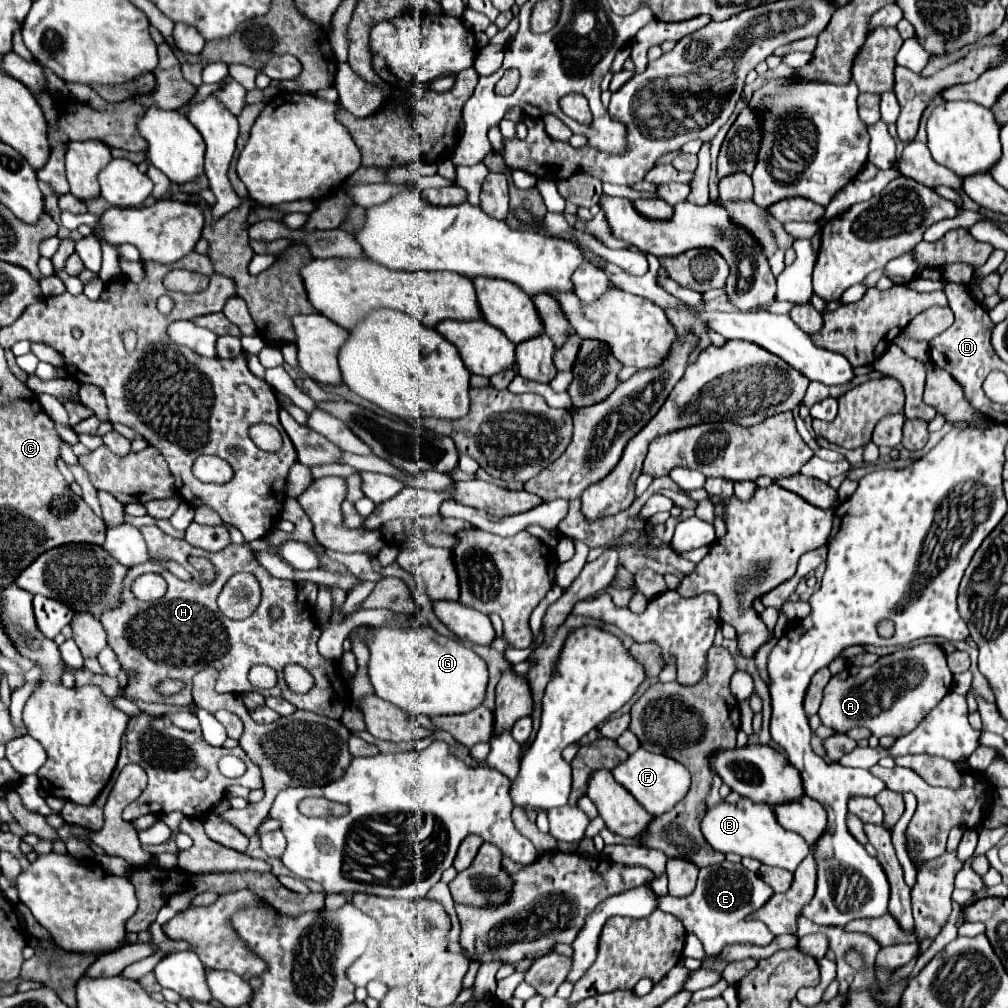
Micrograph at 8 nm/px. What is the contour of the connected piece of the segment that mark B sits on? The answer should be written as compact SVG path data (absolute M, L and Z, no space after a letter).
M740 799L736 805L724 801L714 809L708 809L702 821L702 833L716 851L754 857L764 865L780 867L792 873L802 863L802 859L810 853L810 845L798 833L788 831L778 823L774 807L766 803L754 803L750 799Z

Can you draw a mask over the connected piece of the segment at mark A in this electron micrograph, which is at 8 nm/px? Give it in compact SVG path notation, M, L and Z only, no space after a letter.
M922 643L910 649L900 649L880 657L870 667L846 667L834 675L820 705L822 725L836 733L846 733L852 727L866 727L874 737L902 737L914 731L922 719L934 709L952 687L952 671L946 665L946 653L936 643Z

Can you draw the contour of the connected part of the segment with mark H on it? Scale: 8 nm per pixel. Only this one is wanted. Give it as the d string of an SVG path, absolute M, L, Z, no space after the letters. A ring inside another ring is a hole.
M156 525L142 527L140 529L146 545L150 559L142 565L130 567L126 581L124 581L124 593L122 593L122 605L106 611L102 615L102 625L108 635L108 645L116 653L118 661L122 663L124 671L130 677L128 685L124 687L124 697L128 701L144 701L144 703L168 703L168 705L190 705L192 701L192 677L208 665L216 667L218 671L224 671L220 675L220 681L216 681L216 691L218 693L246 693L252 691L254 687L248 681L248 669L256 663L264 663L272 667L278 675L278 683L272 689L262 689L260 693L264 697L268 695L278 695L284 697L286 701L294 703L298 709L314 711L318 715L334 717L340 719L344 707L346 707L346 683L338 673L338 667L334 663L326 661L318 649L316 643L321 636L321 630L318 629L312 611L308 605L302 605L296 601L296 585L294 581L286 579L276 579L272 577L254 557L254 551L248 545L236 545L230 543L226 549L218 553L206 553L202 549L192 547L184 539L174 539ZM188 555L198 555L212 559L214 571L218 577L210 581L208 585L202 583L202 575L194 573L192 581L182 581L176 575L172 575L168 569L162 567L162 561L176 561L180 565L186 565L186 569L192 569L192 565L186 561ZM238 571L248 571L254 573L256 579L262 585L262 603L258 605L258 611L252 613L252 617L234 621L228 619L220 613L216 605L216 597L220 595L224 583ZM142 573L160 573L164 579L168 579L168 591L162 599L158 601L140 601L132 593L132 583L136 577ZM272 605L278 605L284 609L284 617L278 621L272 621L268 617L268 609ZM286 665L302 665L312 677L314 677L314 687L308 693L294 693L288 683L284 681L284 667ZM332 677L334 677L334 705L332 705ZM160 679L180 679L186 683L184 691L172 697L160 697L154 693L154 685Z

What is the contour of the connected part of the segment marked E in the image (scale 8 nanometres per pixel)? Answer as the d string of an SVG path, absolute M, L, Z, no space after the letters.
M718 863L718 865L708 865L700 869L696 889L686 895L686 897L672 897L672 895L662 895L658 897L658 907L666 913L676 915L688 933L694 933L702 945L706 957L722 953L724 947L728 945L738 945L738 943L752 943L752 945L768 945L774 935L766 929L764 923L756 921L744 921L744 917L756 909L760 909L770 895L774 895L772 887L766 885L756 873L748 871L742 863Z

